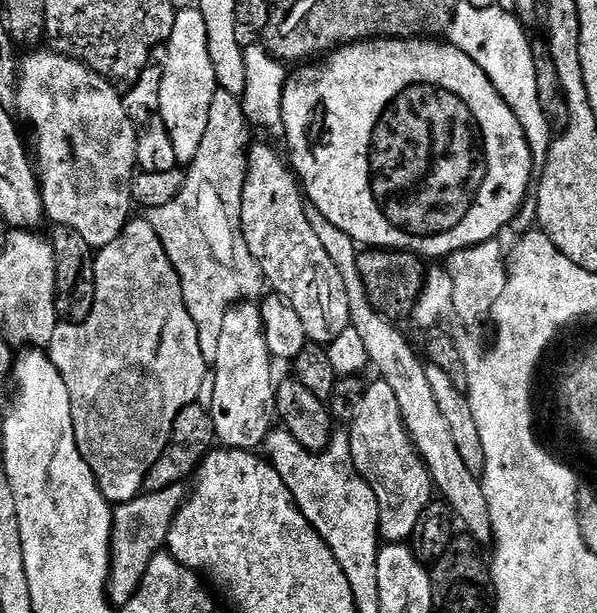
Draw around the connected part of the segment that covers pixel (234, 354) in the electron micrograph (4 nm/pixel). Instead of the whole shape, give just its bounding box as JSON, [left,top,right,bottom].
[211,302,278,450]

